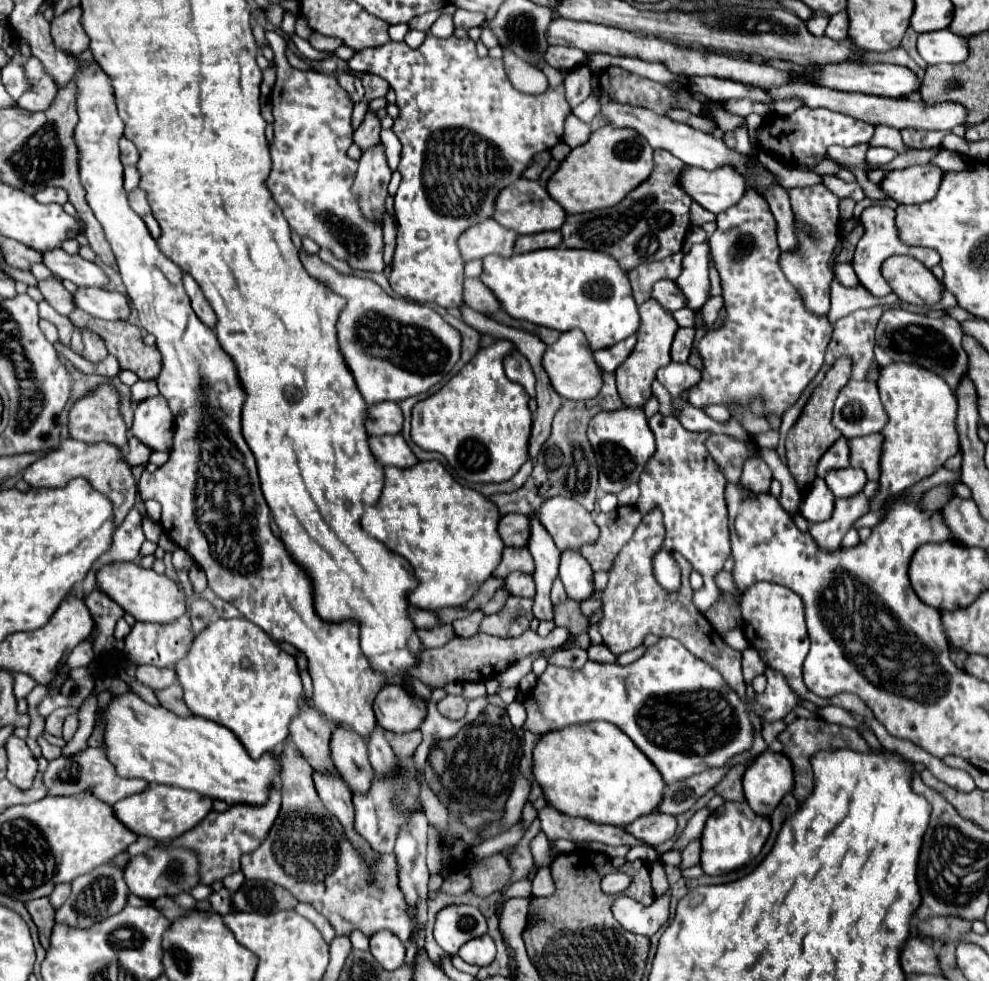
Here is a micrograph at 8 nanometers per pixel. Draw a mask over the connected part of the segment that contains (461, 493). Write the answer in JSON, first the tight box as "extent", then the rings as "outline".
{"extent":[362,460,504,612],"outline":[[[436,460],[418,462],[412,468],[386,466],[384,476],[386,482],[382,488],[382,496],[374,506],[366,508],[362,516],[362,528],[370,536],[384,542],[392,552],[402,554],[412,564],[418,578],[418,588],[410,594],[410,604],[432,612],[450,606],[462,606],[478,592],[480,582],[486,582],[492,576],[502,560],[504,542],[498,534],[498,508],[478,490],[458,484]]]}

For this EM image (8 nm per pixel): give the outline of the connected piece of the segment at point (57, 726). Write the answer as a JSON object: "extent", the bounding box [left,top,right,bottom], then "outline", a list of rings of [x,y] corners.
{"extent":[46,708,74,738],"outline":[[[58,708],[46,718],[46,732],[54,734],[56,738],[62,738],[62,722],[68,714],[72,714],[74,708]]]}

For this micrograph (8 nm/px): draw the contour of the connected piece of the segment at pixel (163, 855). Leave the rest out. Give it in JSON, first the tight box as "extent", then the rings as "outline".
{"extent":[124,846,198,902],"outline":[[[156,846],[142,856],[134,856],[132,862],[128,862],[128,866],[124,868],[124,880],[132,894],[148,902],[154,902],[160,896],[174,894],[174,888],[178,888],[178,892],[184,892],[184,890],[188,892],[198,884],[196,854],[192,854],[192,850],[168,850],[168,848]]]}

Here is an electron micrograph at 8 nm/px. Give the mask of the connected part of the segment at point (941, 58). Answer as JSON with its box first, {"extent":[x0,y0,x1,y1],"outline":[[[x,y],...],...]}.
{"extent":[918,30,968,64],"outline":[[[936,30],[918,36],[918,54],[926,64],[960,64],[968,58],[968,44],[950,30]]]}

